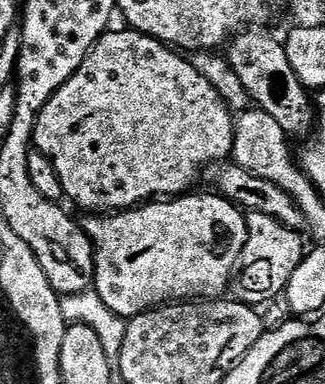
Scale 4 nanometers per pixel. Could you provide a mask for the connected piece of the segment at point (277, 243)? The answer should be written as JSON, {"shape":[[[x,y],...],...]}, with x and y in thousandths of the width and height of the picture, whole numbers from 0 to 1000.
{"shape":[[[763,555],[754,568],[760,583],[760,622],[748,638],[748,669],[729,703],[729,734],[748,742],[757,784],[772,792],[822,786],[874,763],[902,719],[902,708],[938,669],[932,651],[932,609],[914,599],[877,594],[834,563]]]}

